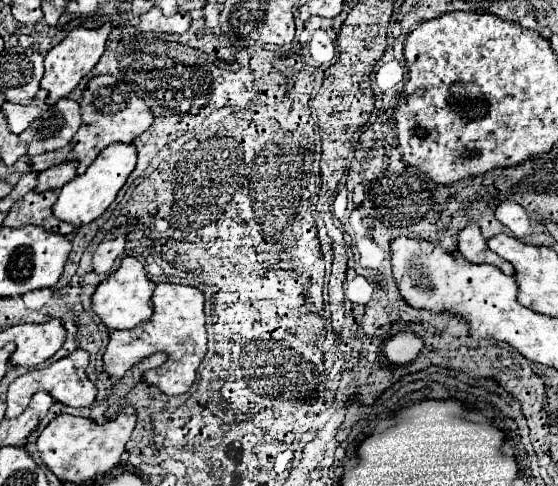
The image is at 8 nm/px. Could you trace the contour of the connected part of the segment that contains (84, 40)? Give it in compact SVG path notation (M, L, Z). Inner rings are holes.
M102 26L98 30L88 30L88 28L74 28L58 46L54 46L46 58L44 58L44 78L42 78L42 88L48 90L48 104L56 104L60 98L66 98L78 84L80 80L96 66L104 52L104 44L108 38L108 26Z

